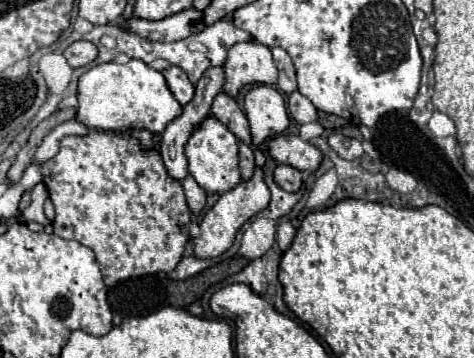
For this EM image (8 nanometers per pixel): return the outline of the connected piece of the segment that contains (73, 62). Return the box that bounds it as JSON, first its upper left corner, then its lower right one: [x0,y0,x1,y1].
[63,40,97,68]

